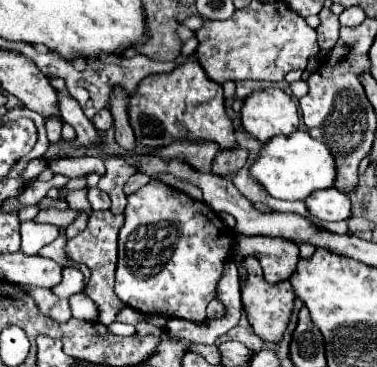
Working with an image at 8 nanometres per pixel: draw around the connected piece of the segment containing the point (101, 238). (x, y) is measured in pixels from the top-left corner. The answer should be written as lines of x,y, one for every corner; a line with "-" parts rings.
94,211
88,221
88,227
78,237
66,243
66,259
70,263
84,263
90,269
90,281
86,283
84,293
96,303
100,311
98,321
102,325
112,325
116,321
116,315
126,307
114,293
114,271
116,271
116,259
118,259
116,241
118,241
118,231
122,223
124,223
124,215
114,215
112,211

